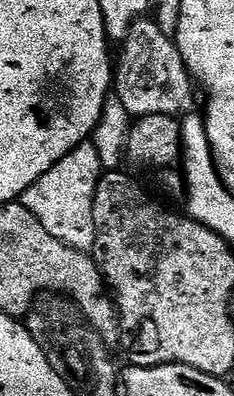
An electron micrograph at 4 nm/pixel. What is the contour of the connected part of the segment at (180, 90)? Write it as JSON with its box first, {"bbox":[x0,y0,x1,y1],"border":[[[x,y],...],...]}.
{"bbox":[114,18,196,118],"border":[[[142,18],[133,23],[124,41],[120,44],[120,56],[117,55],[114,68],[114,93],[122,101],[131,118],[142,118],[146,115],[186,116],[196,104],[196,84],[182,60],[175,41],[165,36],[157,21]]]}

